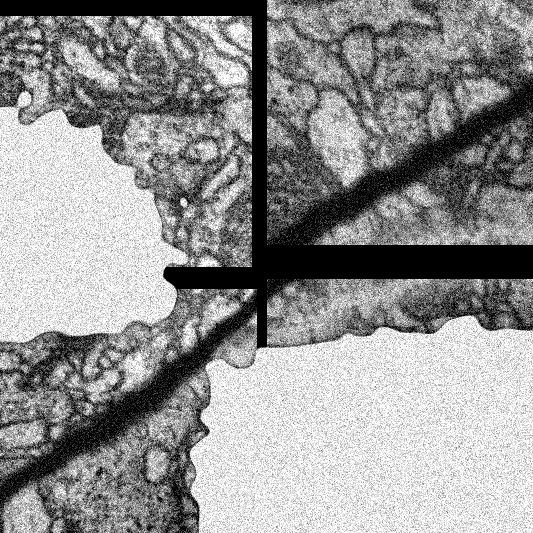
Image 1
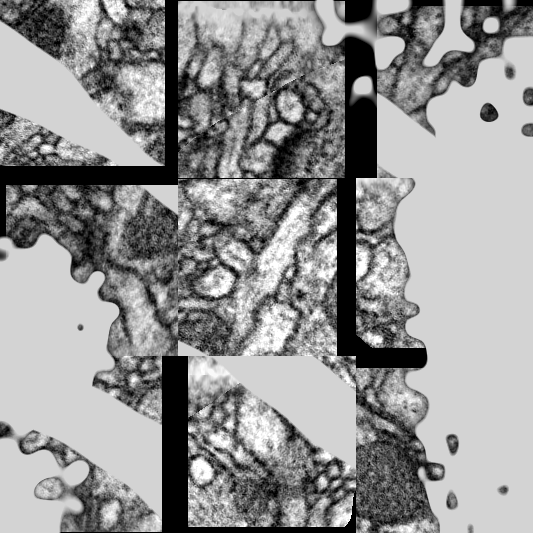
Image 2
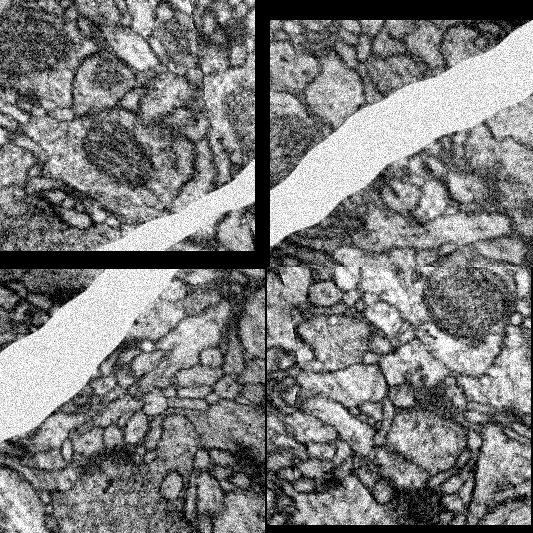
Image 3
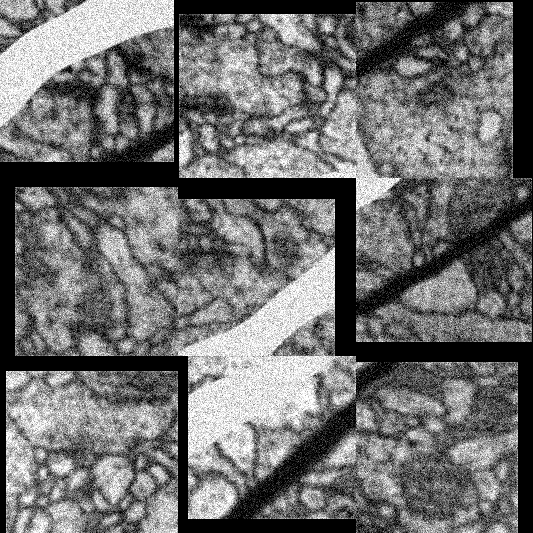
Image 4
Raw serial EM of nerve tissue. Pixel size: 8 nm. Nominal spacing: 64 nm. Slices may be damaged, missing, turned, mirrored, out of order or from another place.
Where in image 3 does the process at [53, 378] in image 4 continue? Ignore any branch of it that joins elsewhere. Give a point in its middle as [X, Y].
[254, 393]

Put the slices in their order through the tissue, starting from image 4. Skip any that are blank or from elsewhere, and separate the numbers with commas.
4, 1, 3, 2

